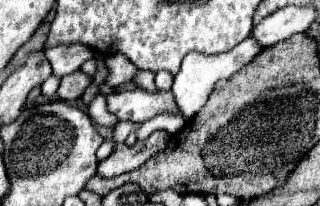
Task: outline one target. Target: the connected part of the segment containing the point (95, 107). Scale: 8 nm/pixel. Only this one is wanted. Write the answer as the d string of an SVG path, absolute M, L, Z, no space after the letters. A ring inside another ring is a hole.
M101 93L90 102L88 114L100 126L108 126L108 124L114 126L114 124L118 124L118 118L114 118L114 114L108 114L106 96Z

